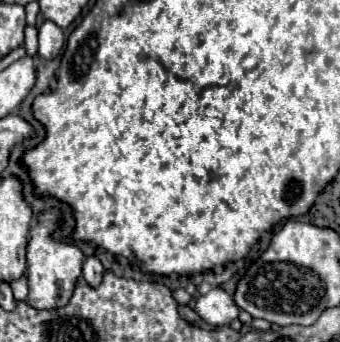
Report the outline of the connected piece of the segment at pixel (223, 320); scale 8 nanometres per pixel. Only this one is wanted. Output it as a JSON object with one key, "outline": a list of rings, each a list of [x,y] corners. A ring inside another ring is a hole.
{"outline":[[[213,288],[207,294],[201,294],[195,302],[195,312],[211,326],[229,324],[239,316],[239,308],[235,308],[231,296],[221,288]]]}

